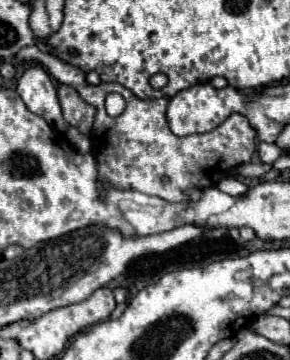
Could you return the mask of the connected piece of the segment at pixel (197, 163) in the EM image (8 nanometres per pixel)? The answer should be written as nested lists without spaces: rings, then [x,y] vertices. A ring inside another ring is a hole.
[[[27,46],[22,48],[16,57],[21,62],[30,62],[34,65],[40,65],[44,67],[58,83],[64,83],[64,85],[70,85],[74,87],[80,97],[94,105],[98,109],[98,115],[96,115],[96,127],[92,129],[92,149],[94,149],[94,155],[96,155],[96,161],[98,161],[98,173],[102,179],[106,179],[112,187],[116,189],[136,189],[136,191],[142,191],[146,195],[156,195],[156,197],[162,197],[166,201],[188,201],[188,197],[184,195],[184,189],[188,187],[198,187],[198,189],[206,189],[206,187],[212,187],[216,185],[222,177],[230,175],[230,171],[238,165],[238,163],[244,163],[244,161],[250,161],[250,157],[254,155],[256,151],[256,133],[254,129],[248,125],[248,119],[242,117],[242,115],[230,115],[220,127],[216,127],[214,131],[210,133],[202,133],[202,135],[186,135],[186,137],[176,137],[168,123],[166,123],[166,105],[168,105],[168,97],[162,97],[162,99],[138,99],[134,93],[130,93],[126,87],[122,87],[120,83],[102,83],[98,87],[90,85],[86,81],[86,73],[78,67],[72,67],[72,65],[66,65],[64,61],[60,61],[56,55],[52,53],[44,53],[40,51],[37,46]],[[108,93],[120,93],[124,95],[126,99],[126,109],[124,113],[118,117],[118,119],[112,119],[108,117],[106,109],[104,109],[104,99]]]

